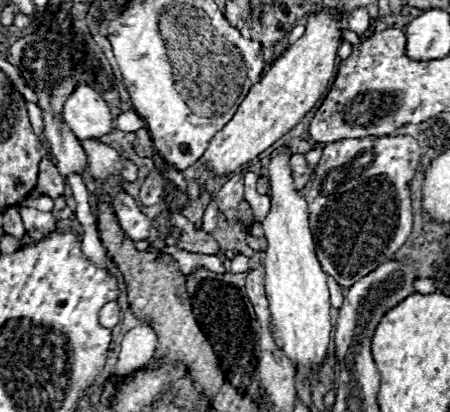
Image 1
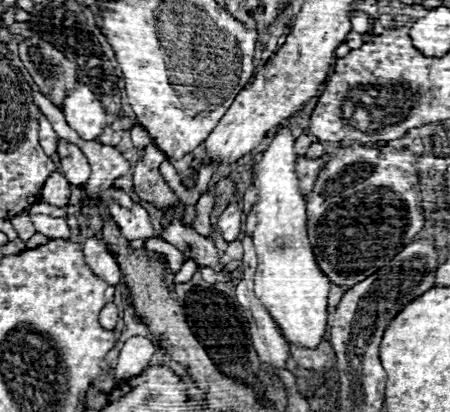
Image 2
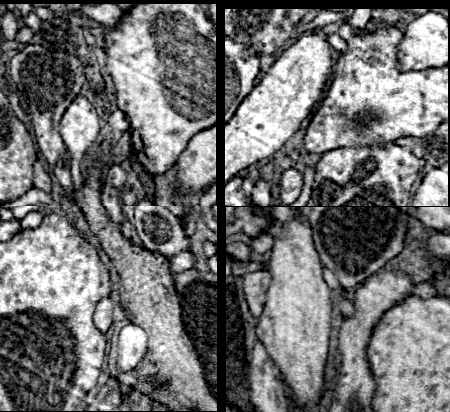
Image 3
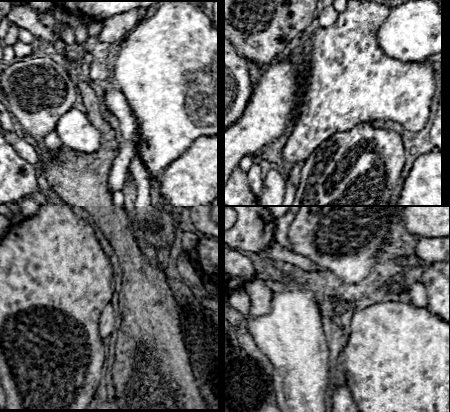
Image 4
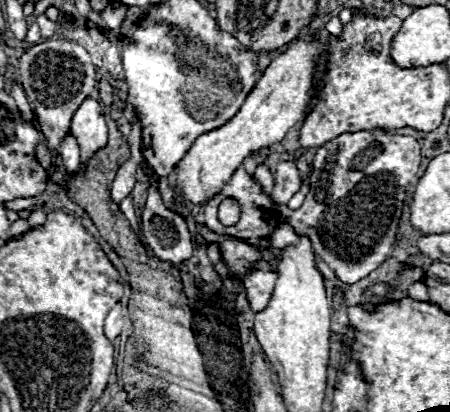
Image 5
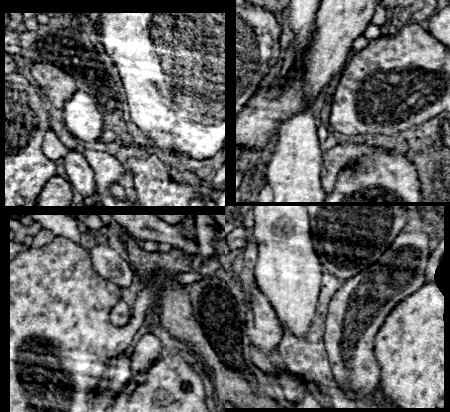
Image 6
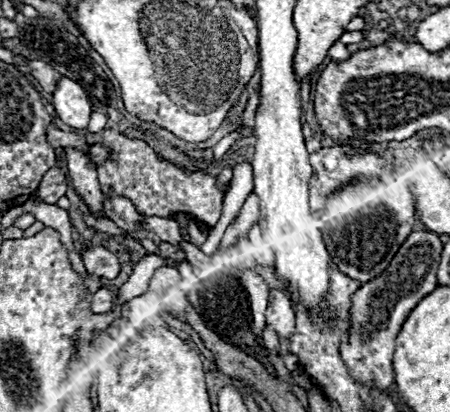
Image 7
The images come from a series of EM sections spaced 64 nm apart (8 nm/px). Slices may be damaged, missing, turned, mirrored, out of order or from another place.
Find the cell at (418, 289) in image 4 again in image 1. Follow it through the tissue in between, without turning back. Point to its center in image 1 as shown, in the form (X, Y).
(426, 286)

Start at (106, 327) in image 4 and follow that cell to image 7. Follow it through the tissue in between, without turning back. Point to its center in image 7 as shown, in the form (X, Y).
(103, 303)

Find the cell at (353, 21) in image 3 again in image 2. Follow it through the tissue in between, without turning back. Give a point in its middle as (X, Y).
(360, 22)

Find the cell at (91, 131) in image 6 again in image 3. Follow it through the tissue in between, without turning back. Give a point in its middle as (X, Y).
(80, 127)

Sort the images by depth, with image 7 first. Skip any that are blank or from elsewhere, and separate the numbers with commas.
7, 6, 2, 1, 3, 5, 4

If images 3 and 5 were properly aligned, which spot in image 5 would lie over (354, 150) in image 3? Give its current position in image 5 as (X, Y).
(357, 142)

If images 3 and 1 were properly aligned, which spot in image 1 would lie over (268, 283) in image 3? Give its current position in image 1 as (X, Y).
(269, 282)

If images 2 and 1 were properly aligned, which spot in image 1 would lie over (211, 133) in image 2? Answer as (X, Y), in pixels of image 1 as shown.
(219, 139)

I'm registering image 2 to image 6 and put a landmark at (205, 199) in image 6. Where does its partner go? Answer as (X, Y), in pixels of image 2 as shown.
(198, 188)

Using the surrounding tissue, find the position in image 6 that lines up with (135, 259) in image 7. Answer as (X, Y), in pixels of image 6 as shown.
(147, 264)

